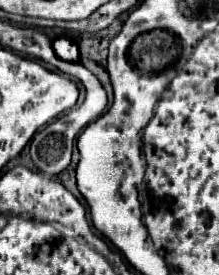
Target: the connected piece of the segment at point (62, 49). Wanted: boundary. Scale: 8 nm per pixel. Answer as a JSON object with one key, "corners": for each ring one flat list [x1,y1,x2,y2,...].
{"corners":[[56,37,52,41,52,47,56,51,56,55,64,61,78,61,78,45,68,39,68,37]]}

